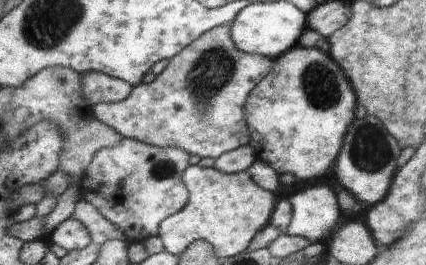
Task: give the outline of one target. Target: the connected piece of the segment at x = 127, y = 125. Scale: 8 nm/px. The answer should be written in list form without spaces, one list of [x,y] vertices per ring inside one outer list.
[[[218,26],[177,53],[153,82],[133,86],[131,95],[122,101],[97,103],[92,107],[93,115],[98,121],[117,130],[124,139],[132,138],[163,148],[185,149],[198,159],[216,159],[230,150],[250,145],[253,138],[244,117],[244,102],[272,68],[273,59],[239,50],[233,42],[232,29],[229,26]]]

